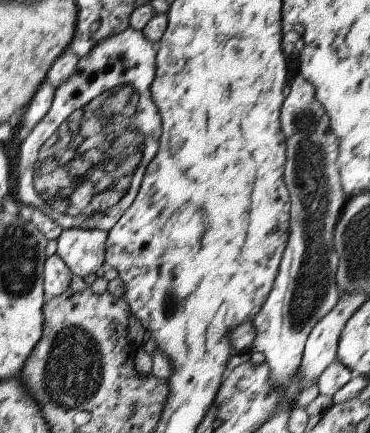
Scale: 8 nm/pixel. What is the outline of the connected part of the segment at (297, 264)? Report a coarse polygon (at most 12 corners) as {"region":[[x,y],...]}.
{"region":[[301,75],[281,106],[291,198],[253,323],[271,383],[298,370],[339,299],[330,194],[339,140]]}

